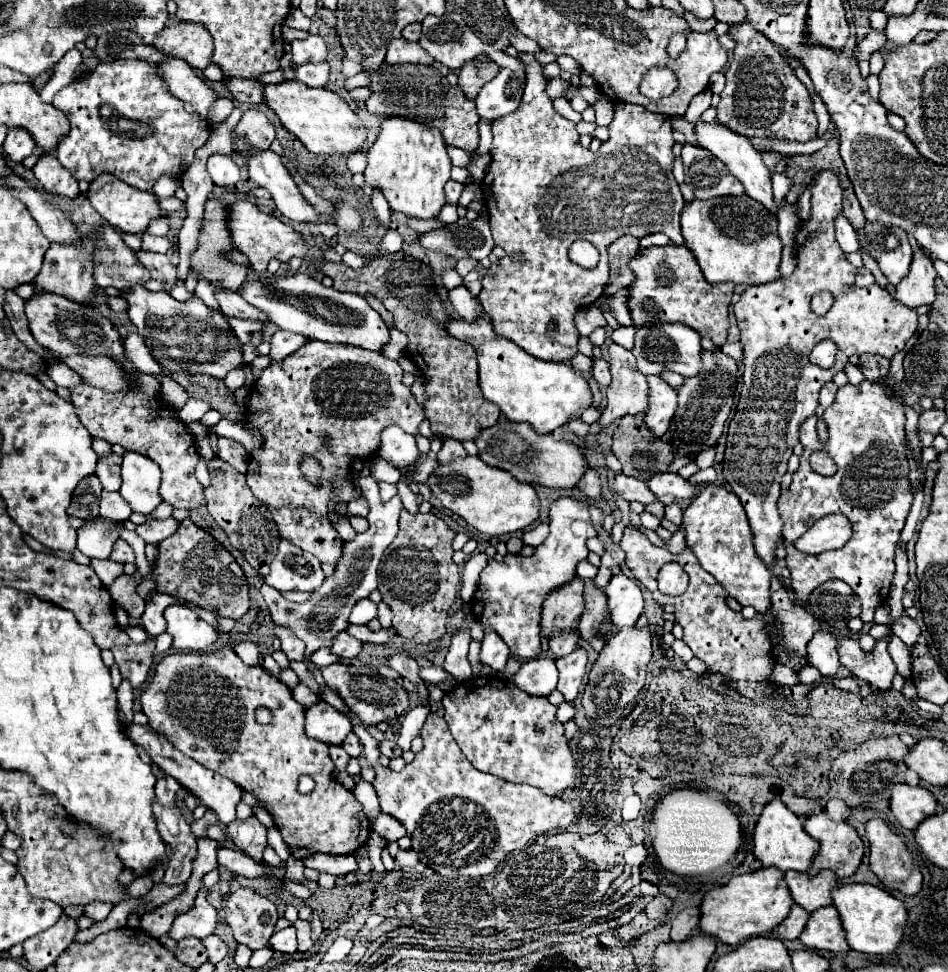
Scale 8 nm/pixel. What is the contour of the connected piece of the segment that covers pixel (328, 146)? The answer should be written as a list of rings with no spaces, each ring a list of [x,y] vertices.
[[[290,80],[266,86],[264,98],[266,104],[278,114],[282,126],[288,128],[296,138],[300,138],[310,152],[348,156],[364,150],[366,128],[360,122],[358,114],[336,92],[328,88],[308,88],[300,82]]]

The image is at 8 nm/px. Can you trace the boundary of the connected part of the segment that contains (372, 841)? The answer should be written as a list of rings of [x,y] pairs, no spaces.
[[[372,830],[372,834],[368,836],[368,842],[364,844],[364,848],[366,848],[366,850],[368,850],[368,854],[370,854],[373,870],[376,870],[376,872],[384,872],[381,854],[382,850],[386,848],[386,838],[384,838],[382,834],[378,834],[378,832],[374,832],[374,830]]]

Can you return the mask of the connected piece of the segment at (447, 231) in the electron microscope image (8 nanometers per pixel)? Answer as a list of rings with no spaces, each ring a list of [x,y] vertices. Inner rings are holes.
[[[478,216],[474,222],[470,222],[468,218],[460,218],[456,224],[418,234],[418,244],[428,252],[442,252],[454,260],[482,260],[494,248],[490,224],[484,216]]]

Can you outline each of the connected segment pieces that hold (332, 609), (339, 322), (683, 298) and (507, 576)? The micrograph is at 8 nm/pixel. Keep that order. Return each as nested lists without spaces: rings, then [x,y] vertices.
[[[372,476],[360,478],[360,490],[362,496],[368,500],[370,504],[370,512],[368,512],[368,522],[370,528],[362,534],[356,534],[354,540],[344,544],[344,556],[336,566],[334,576],[326,578],[324,584],[312,592],[312,598],[304,604],[296,604],[296,602],[288,602],[278,590],[272,590],[268,584],[262,586],[262,596],[270,608],[272,620],[278,626],[284,626],[288,630],[292,630],[300,640],[304,640],[306,644],[306,656],[310,656],[314,650],[330,646],[332,638],[348,628],[348,616],[352,606],[360,600],[360,598],[368,598],[368,594],[372,590],[376,590],[378,586],[378,564],[382,558],[384,548],[388,548],[388,544],[396,538],[398,534],[398,514],[402,510],[402,502],[400,496],[394,496],[390,502],[382,504],[380,502],[380,494],[378,494],[378,482]]]
[[[262,274],[254,276],[250,282],[246,282],[240,290],[240,296],[252,304],[254,308],[266,312],[270,316],[270,322],[280,326],[282,330],[302,334],[310,340],[322,340],[332,344],[350,344],[366,350],[380,350],[388,340],[388,326],[368,306],[364,298],[358,298],[352,304],[350,292],[340,292],[336,288],[328,288],[322,282],[314,280],[308,274],[294,274],[286,278],[276,278],[276,274]]]
[[[650,246],[630,260],[634,282],[628,290],[628,308],[634,326],[648,322],[680,322],[694,328],[700,336],[710,338],[716,346],[726,342],[728,306],[734,294],[734,284],[708,284],[694,254],[686,246]]]
[[[564,496],[550,506],[550,536],[536,548],[532,556],[506,554],[502,562],[490,560],[480,572],[480,584],[472,600],[472,610],[478,622],[494,628],[510,652],[522,660],[532,660],[542,654],[540,646],[540,610],[550,590],[570,582],[576,574],[576,564],[588,556],[586,540],[596,536],[588,516],[588,502],[574,496]]]

